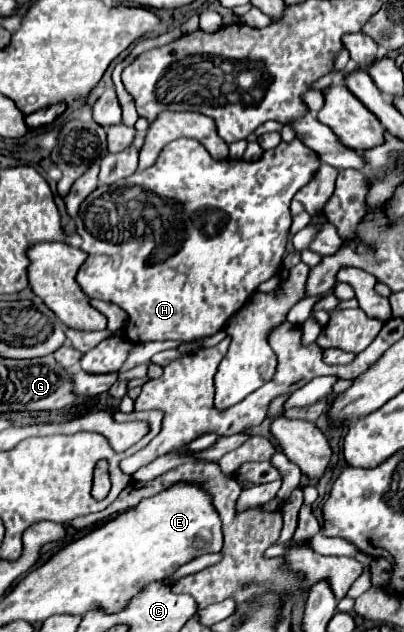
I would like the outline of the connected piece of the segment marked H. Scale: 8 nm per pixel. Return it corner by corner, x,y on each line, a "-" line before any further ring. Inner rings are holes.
294,138
292,142
282,140
276,148
264,150
262,158
258,158
254,162
234,160
234,158
216,160
208,154
208,150
198,140
174,140
160,152
154,166
150,166
146,170
138,170
136,174
116,182
108,190
96,188
82,202
76,222
78,222
78,234
83,240
81,248
88,253
88,260
80,268
80,274
76,280
90,298
114,302
128,312
128,324
124,330
124,338
130,342
142,344
142,342
150,342
150,340
194,340
200,336
214,336
218,330
224,328
228,318
244,306
244,302
256,292
256,288
280,270
282,256
286,250
288,228
292,224
290,200
304,184
308,184
308,180
314,176
314,172
318,168
320,168
318,154
314,150
310,150
306,144
302,144
300,138

